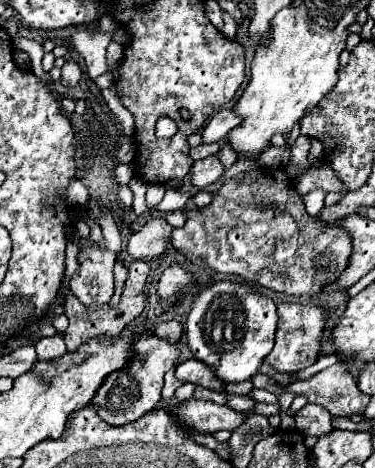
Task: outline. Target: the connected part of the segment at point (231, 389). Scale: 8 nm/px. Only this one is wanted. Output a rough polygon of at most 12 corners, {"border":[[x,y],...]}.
{"border":[[251,379],[243,383],[227,383],[225,391],[247,395],[253,389]]}

